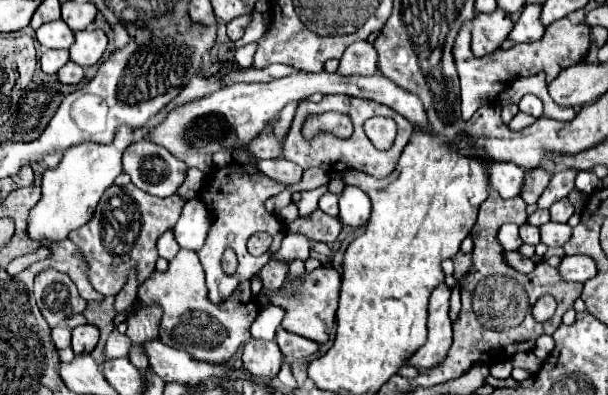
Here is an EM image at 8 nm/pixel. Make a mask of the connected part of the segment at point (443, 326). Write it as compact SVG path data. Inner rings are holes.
M439 285L429 299L429 321L427 321L427 343L409 359L409 365L419 369L431 369L439 365L453 341L451 321L449 321L449 289Z

